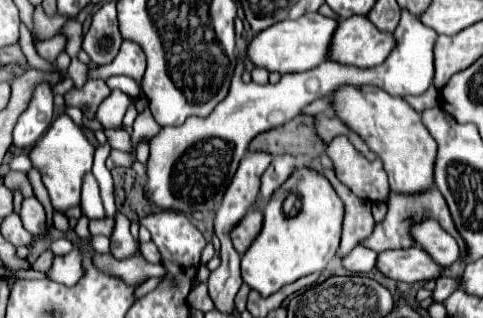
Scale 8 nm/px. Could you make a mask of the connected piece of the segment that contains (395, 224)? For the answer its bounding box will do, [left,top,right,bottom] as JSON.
[362,188,464,252]

